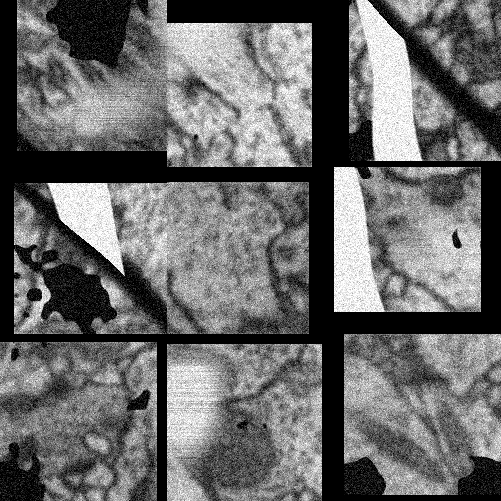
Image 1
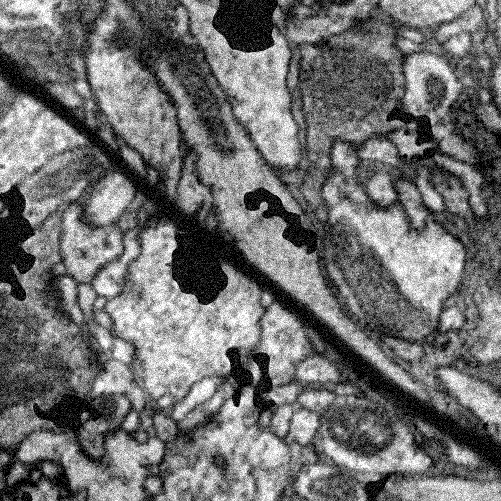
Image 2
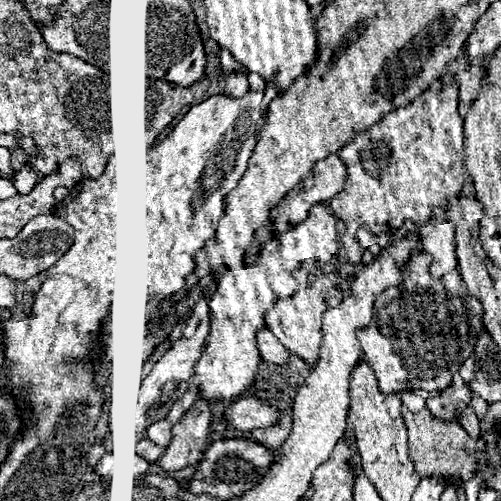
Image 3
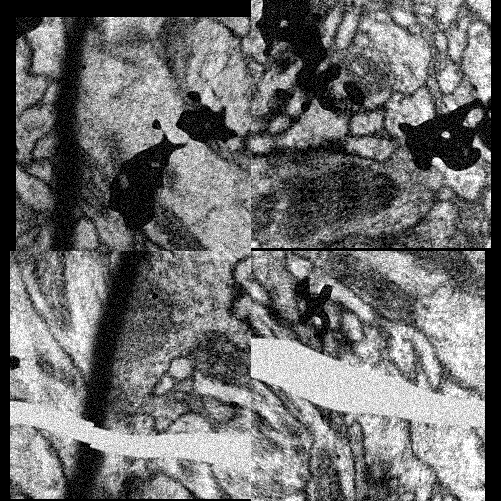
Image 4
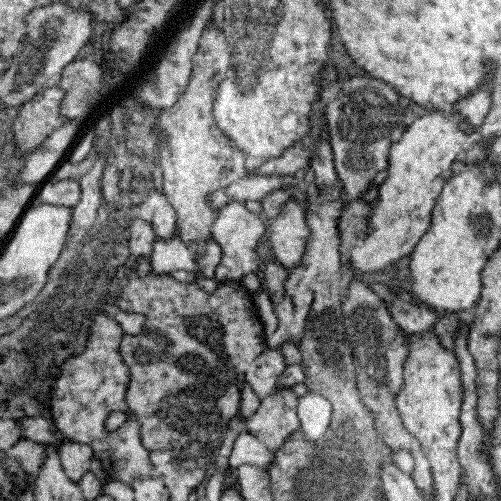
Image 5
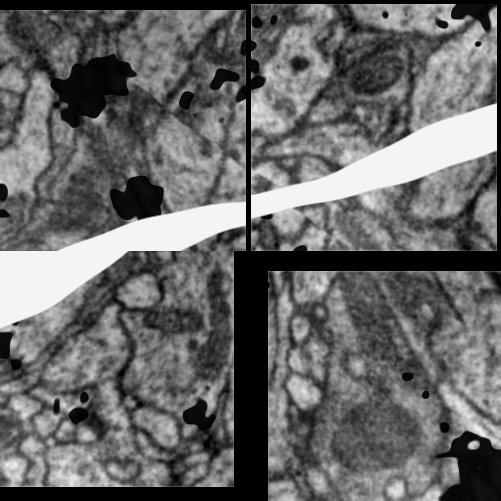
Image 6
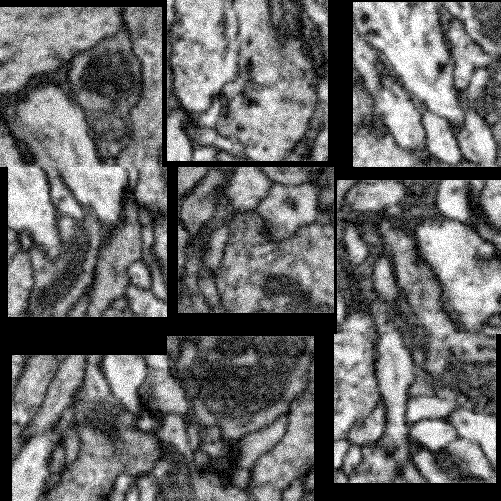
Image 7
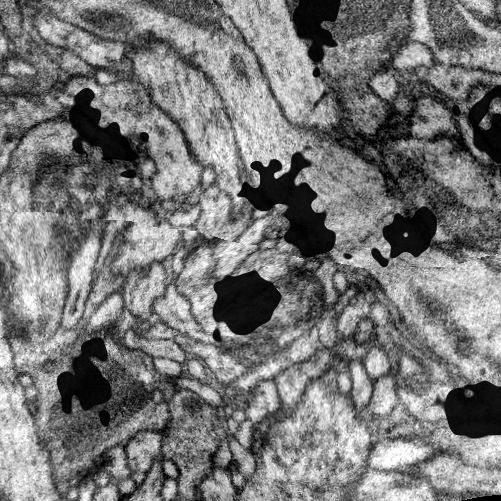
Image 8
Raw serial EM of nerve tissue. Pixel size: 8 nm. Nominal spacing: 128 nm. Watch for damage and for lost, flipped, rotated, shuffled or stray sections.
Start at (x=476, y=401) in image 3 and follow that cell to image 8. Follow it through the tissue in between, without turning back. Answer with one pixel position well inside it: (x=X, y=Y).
(x=80, y=279)

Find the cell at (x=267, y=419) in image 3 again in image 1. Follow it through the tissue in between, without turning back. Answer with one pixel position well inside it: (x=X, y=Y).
(x=488, y=96)

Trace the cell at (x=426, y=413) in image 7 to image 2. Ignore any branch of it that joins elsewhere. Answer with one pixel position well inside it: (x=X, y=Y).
(x=280, y=395)

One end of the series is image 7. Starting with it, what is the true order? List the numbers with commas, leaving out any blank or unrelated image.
7, 5, 6, 2, 8, 4, 1, 3

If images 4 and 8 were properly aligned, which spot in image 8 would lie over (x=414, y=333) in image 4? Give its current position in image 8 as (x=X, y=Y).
(x=132, y=56)

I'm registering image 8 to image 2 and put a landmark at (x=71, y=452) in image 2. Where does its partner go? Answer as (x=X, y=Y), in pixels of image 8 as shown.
(x=175, y=449)

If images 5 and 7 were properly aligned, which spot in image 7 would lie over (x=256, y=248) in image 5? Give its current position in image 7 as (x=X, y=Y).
(x=219, y=198)

